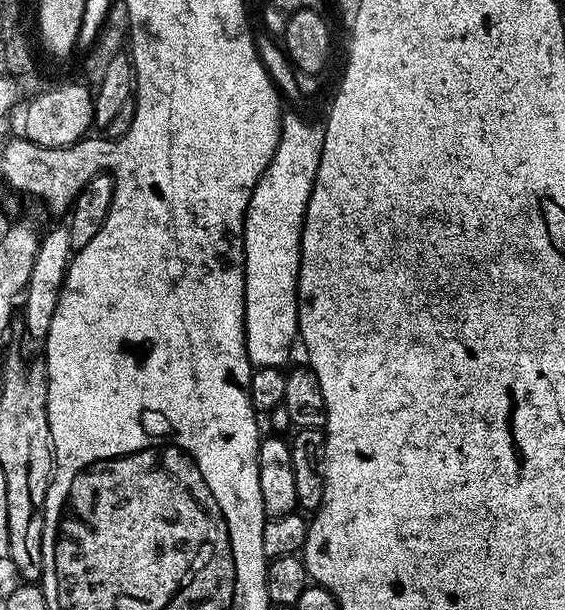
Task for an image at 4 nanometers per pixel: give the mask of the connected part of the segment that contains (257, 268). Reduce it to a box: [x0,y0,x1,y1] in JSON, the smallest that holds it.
[244,112,324,369]

